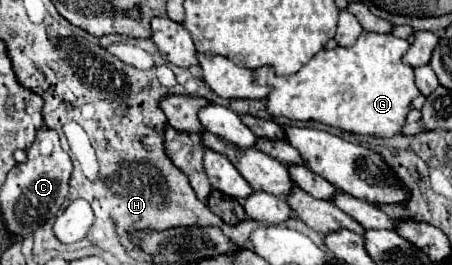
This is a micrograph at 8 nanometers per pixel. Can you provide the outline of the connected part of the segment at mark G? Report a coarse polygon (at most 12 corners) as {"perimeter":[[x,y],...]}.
{"perimeter":[[392,33],[260,67],[272,117],[402,133],[420,95]]}

